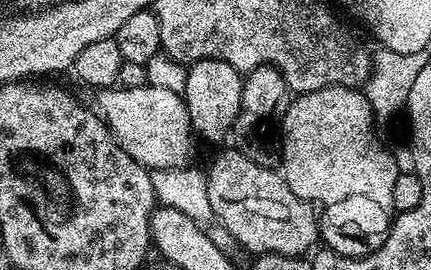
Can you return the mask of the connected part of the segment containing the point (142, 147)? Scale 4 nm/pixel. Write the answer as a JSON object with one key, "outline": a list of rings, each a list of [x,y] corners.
{"outline":[[[146,83],[124,88],[101,88],[94,93],[93,107],[97,115],[115,135],[115,141],[145,169],[169,170],[186,168],[195,156],[197,137],[191,131],[187,104],[182,95],[173,90],[161,90]]]}

